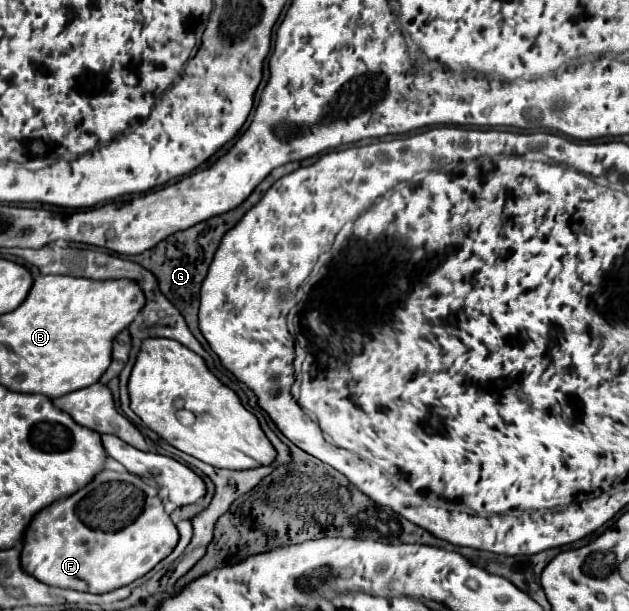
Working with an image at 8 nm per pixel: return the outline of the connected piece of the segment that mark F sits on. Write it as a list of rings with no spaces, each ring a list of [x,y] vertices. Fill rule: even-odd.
[[[103,470],[91,480],[91,484],[73,496],[47,506],[33,518],[23,538],[21,566],[27,570],[27,574],[39,578],[47,586],[101,594],[131,584],[133,580],[147,574],[155,564],[173,552],[177,542],[179,532],[169,514],[163,510],[159,490],[153,484],[147,484],[135,474]]]

